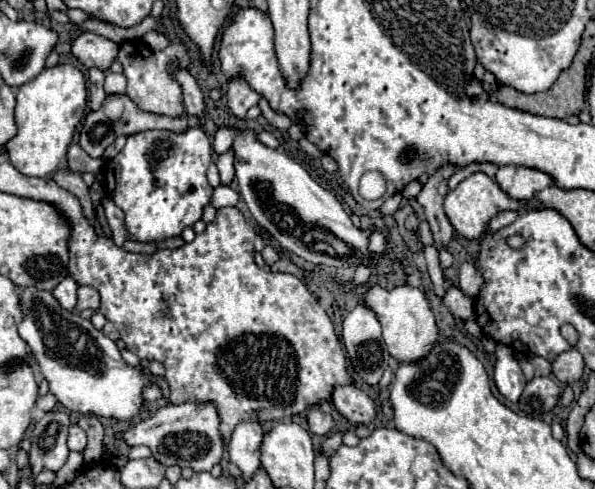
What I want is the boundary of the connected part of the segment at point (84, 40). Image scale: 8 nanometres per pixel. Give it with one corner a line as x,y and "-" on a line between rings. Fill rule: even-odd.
83,32
71,42
71,54
87,68
97,66
101,70
107,70
117,58
117,52
119,44
91,32

